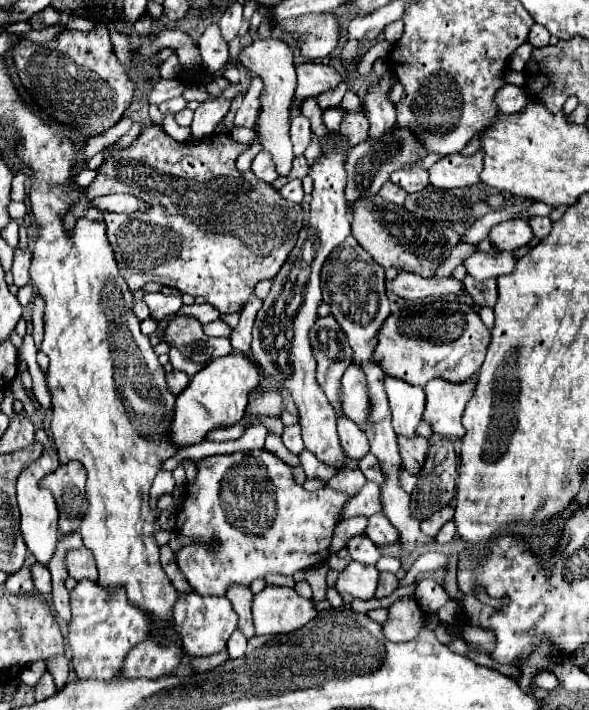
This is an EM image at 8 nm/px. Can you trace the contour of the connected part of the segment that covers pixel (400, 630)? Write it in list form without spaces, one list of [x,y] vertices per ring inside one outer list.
[[[403,596],[389,606],[389,618],[383,624],[385,638],[391,642],[413,640],[419,634],[423,620],[425,614],[421,612],[417,600],[411,596]]]

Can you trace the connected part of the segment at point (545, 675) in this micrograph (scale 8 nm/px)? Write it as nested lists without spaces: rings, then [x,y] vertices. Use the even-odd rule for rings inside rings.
[[[542,670],[532,679],[532,684],[547,692],[554,690],[558,685],[556,676],[548,670]]]

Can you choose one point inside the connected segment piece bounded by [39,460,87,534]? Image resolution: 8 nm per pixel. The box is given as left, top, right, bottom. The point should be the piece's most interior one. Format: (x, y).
(67, 483)

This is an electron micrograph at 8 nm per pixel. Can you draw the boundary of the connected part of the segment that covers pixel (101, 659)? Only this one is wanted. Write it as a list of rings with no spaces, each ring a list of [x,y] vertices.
[[[81,580],[71,590],[71,610],[71,664],[77,678],[81,680],[111,680],[119,676],[119,668],[123,666],[127,650],[131,650],[135,644],[143,642],[149,636],[149,616],[143,610],[137,610],[133,604],[129,604],[123,590],[107,594],[107,590],[103,590],[97,582]]]

